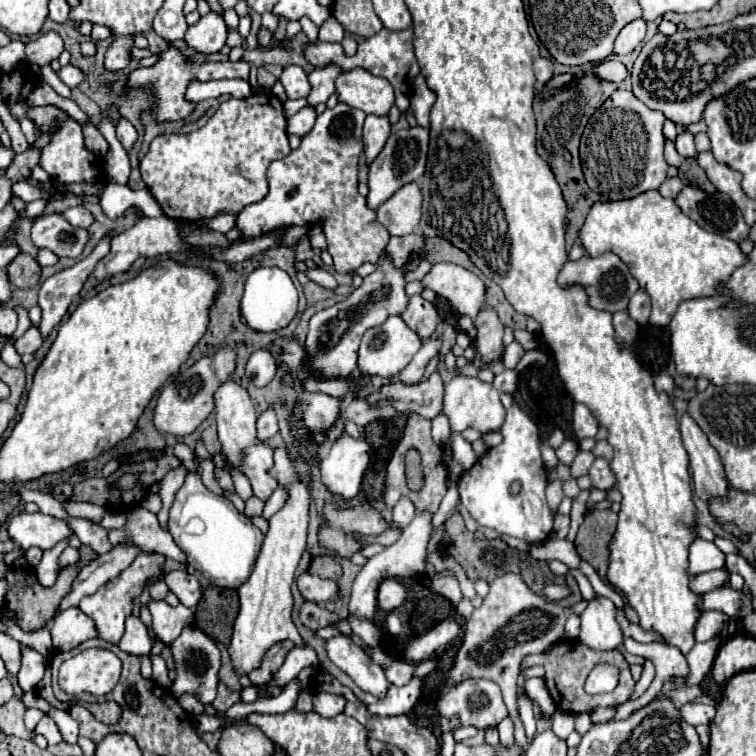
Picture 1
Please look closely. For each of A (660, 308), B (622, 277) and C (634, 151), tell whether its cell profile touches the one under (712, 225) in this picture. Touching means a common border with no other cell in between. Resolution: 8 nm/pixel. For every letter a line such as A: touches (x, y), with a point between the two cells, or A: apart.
A: touches (700, 225)
B: apart
C: apart

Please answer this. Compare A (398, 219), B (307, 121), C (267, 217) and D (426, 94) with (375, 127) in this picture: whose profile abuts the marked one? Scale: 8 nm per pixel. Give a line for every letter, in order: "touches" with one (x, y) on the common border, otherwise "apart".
A: apart
B: apart
C: touches (362, 133)
D: apart

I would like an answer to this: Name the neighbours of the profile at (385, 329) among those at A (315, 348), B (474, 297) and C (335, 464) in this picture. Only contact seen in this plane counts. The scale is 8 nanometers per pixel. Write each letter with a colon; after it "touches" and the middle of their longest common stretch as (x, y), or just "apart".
A: touches (364, 334)
B: apart
C: apart

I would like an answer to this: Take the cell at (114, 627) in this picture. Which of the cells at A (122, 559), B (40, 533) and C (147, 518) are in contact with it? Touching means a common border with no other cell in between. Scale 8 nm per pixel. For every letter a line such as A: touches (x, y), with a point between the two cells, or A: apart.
A: touches (110, 579)
B: apart
C: touches (154, 551)

